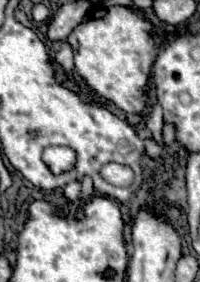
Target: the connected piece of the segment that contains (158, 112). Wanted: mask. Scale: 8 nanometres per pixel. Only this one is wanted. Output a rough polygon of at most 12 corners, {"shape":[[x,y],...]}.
{"shape":[[152,106],[150,116],[146,120],[148,130],[152,132],[158,144],[162,138],[162,108]]}

